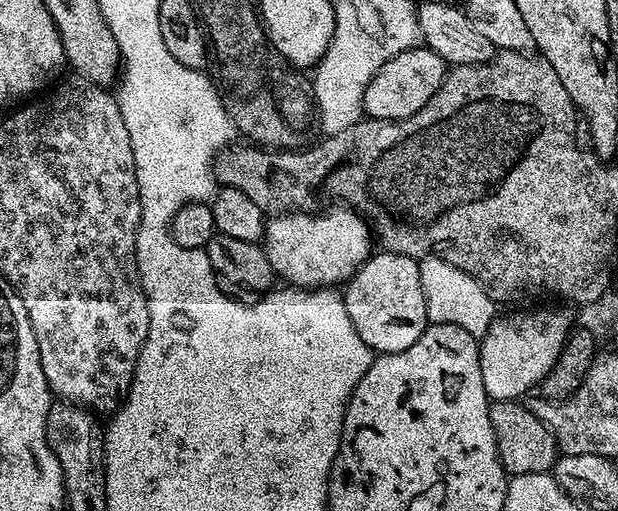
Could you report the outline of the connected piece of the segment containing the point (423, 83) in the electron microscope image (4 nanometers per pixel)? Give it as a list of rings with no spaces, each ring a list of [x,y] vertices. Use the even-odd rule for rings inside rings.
[[[416,45],[389,57],[369,81],[363,94],[363,115],[368,119],[404,119],[413,117],[437,89],[441,89],[449,64],[425,45]]]

